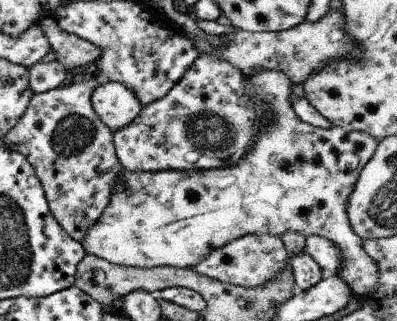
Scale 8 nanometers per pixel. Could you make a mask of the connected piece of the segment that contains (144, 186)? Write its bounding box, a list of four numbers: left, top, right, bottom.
[81,69,379,296]

